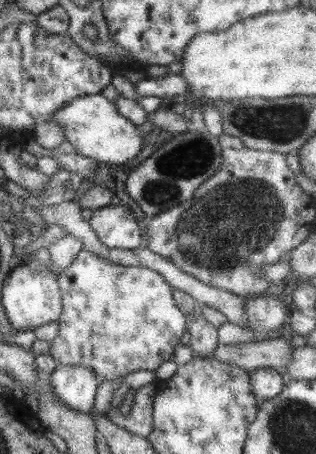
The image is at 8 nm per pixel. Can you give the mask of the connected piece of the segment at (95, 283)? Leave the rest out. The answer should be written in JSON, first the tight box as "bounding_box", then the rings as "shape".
{"bounding_box":[48,250,187,385],"shape":[[[81,250],[69,267],[56,276],[61,300],[61,314],[57,321],[56,336],[50,341],[48,354],[58,365],[82,365],[90,369],[98,382],[107,385],[116,377],[131,371],[154,371],[163,361],[172,357],[175,345],[184,335],[187,319],[176,307],[170,294],[170,285],[151,269],[117,265],[89,251]]]}

